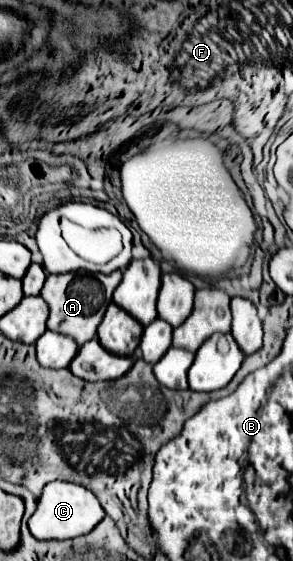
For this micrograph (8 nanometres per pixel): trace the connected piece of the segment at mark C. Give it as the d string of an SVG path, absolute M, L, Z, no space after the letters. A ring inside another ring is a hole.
M53 481L45 485L37 503L37 511L29 519L29 529L37 539L45 539L45 541L73 539L73 537L89 533L103 517L105 517L105 511L91 491L71 481Z

